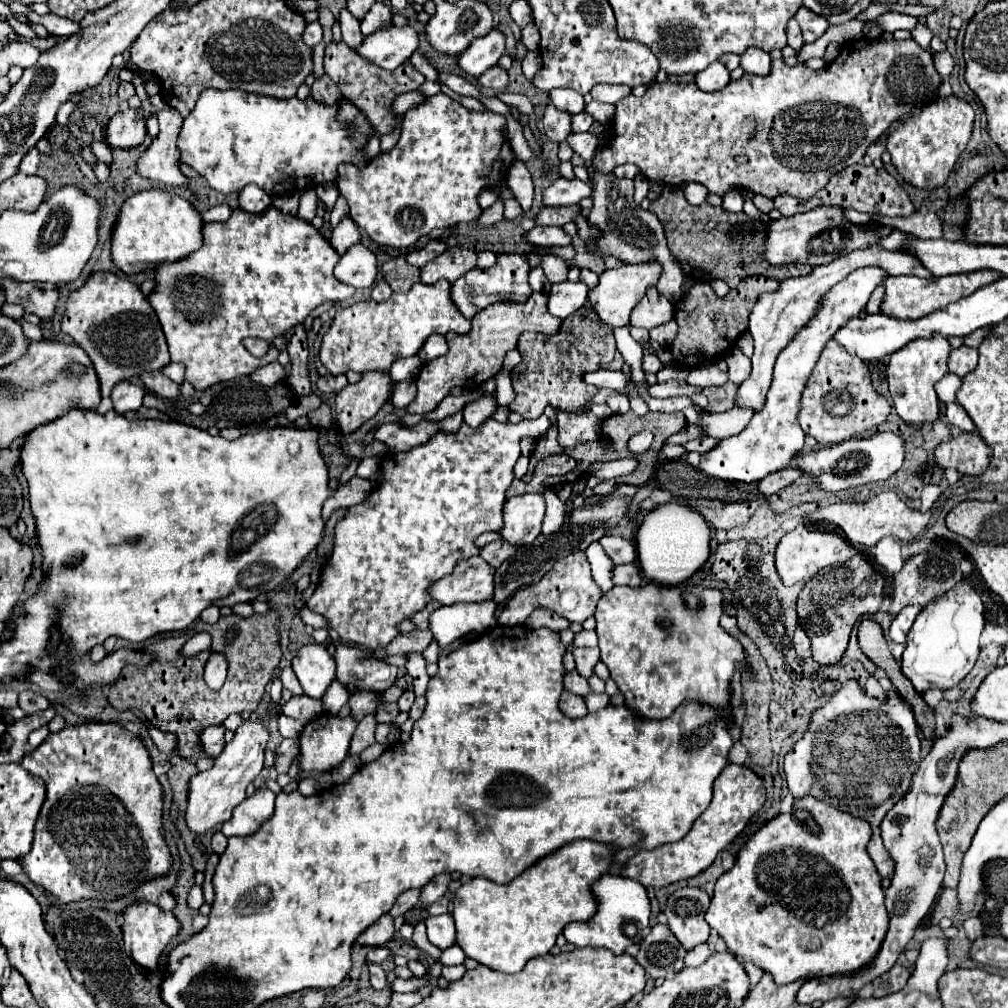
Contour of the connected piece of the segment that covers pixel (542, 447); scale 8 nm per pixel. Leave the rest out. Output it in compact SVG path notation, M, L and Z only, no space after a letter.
M550 427L548 433L546 433L546 437L544 437L544 441L542 439L536 441L536 449L530 455L530 473L538 465L540 459L544 459L546 455L552 455L552 453L560 453L560 451L564 451L564 449L558 447L558 443L556 443L556 429Z

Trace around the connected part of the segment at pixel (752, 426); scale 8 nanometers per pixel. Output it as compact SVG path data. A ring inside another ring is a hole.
M862 267L858 271L852 271L842 283L838 283L836 287L830 289L830 293L826 293L826 299L822 301L822 311L818 311L818 315L814 315L814 319L810 319L808 325L802 327L796 333L796 337L778 355L772 387L766 395L764 407L754 413L754 417L750 419L748 427L742 433L722 439L712 451L702 455L700 469L704 473L726 481L758 483L766 475L792 465L796 455L802 453L804 449L806 435L798 423L798 413L800 413L802 391L806 389L808 377L826 343L834 337L834 333L840 327L844 327L852 317L856 317L866 307L872 291L886 277L888 273L882 267Z

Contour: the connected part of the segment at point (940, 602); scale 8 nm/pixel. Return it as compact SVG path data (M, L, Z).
M958 581L950 591L942 593L926 607L922 607L916 617L904 657L902 657L902 673L912 681L918 693L928 689L946 691L958 685L974 667L978 659L978 639L984 629L984 605L976 589L968 581Z

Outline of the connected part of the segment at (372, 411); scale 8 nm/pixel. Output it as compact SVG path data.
M370 371L354 385L346 385L336 395L336 423L344 435L354 433L390 401L394 379L390 373Z

